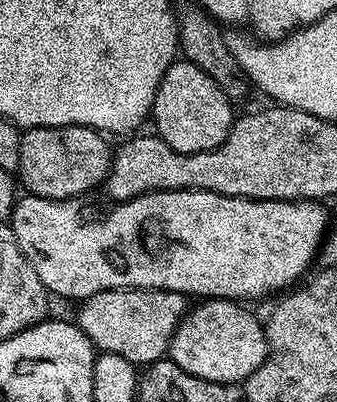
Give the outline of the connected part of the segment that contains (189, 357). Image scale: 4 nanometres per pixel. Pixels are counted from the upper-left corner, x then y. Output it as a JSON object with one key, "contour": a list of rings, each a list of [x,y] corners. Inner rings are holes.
{"contour":[[[210,298],[190,309],[169,341],[168,361],[175,363],[183,372],[191,372],[191,376],[199,376],[199,380],[211,380],[226,384],[244,383],[257,369],[265,363],[269,356],[269,341],[265,339],[265,328],[262,319],[257,319],[249,310],[244,310],[242,303],[228,298]]]}

